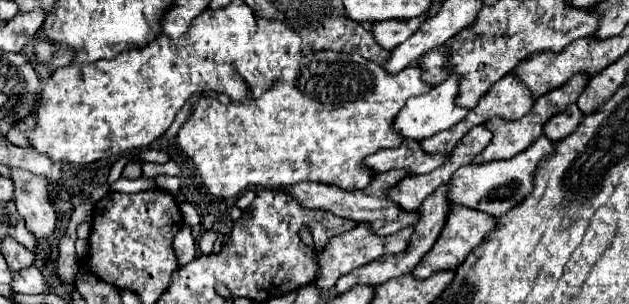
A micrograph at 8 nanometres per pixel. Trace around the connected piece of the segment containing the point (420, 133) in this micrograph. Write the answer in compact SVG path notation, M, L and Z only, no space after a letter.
M449 76L443 84L439 84L437 88L433 88L427 94L409 98L407 104L403 106L403 110L399 112L399 116L395 118L395 130L401 132L405 138L425 140L441 130L455 126L459 120L463 120L469 114L469 110L457 108L457 104L453 104L453 96L457 96L457 76Z

